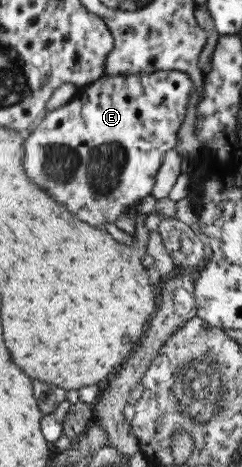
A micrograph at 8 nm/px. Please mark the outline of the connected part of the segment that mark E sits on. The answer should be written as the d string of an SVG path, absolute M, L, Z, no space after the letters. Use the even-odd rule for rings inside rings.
M173 70L103 75L94 82L76 87L74 96L66 104L41 114L26 133L24 174L52 200L60 202L76 220L103 230L103 224L113 223L126 206L135 206L150 195L164 152L176 144L176 132L186 116L192 88L186 73Z

